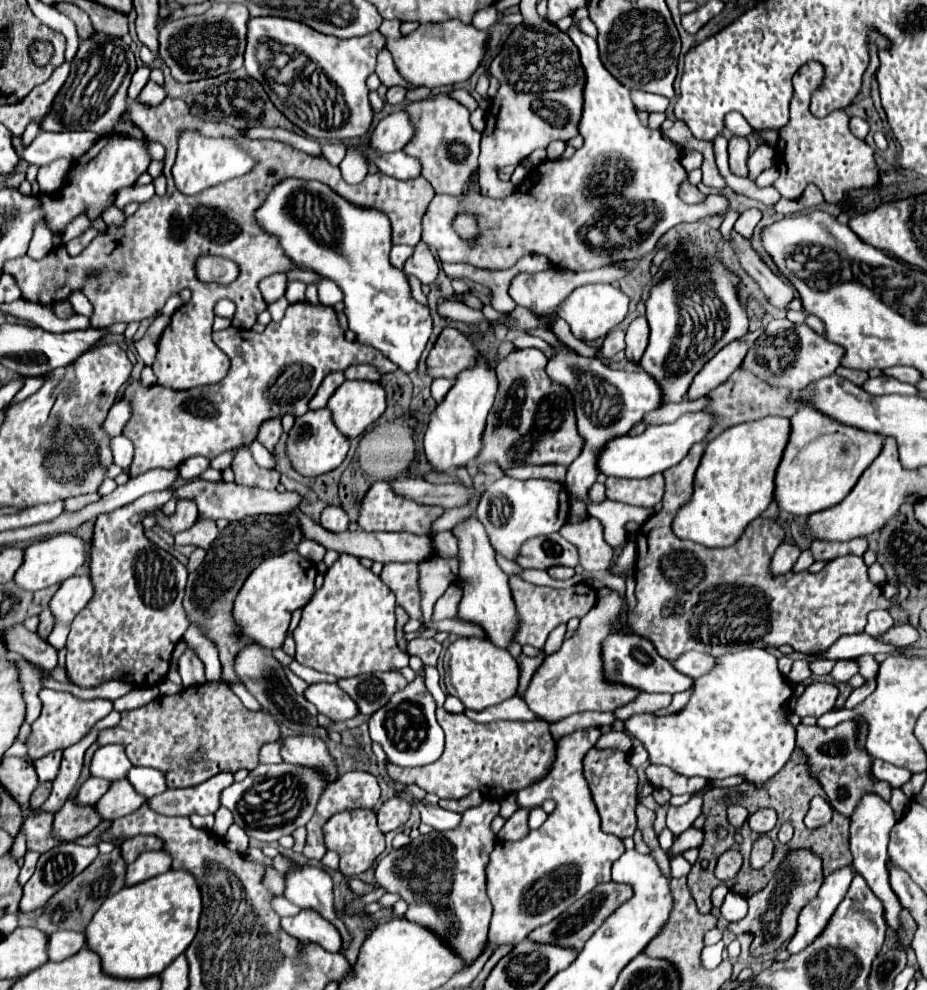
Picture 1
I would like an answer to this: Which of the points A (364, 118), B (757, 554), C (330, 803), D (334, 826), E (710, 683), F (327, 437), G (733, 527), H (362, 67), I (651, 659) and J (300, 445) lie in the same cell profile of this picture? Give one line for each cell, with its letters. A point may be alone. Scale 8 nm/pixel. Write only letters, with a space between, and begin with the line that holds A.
A H
B
C
D
E
F J
G
I

